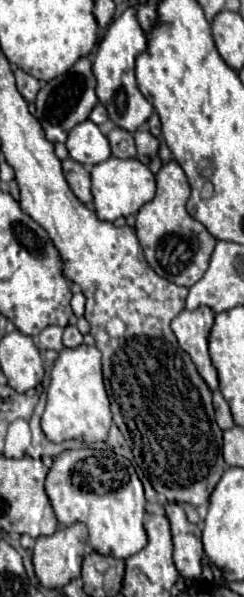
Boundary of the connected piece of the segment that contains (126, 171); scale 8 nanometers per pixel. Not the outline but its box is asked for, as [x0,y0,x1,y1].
[92,156,156,222]

